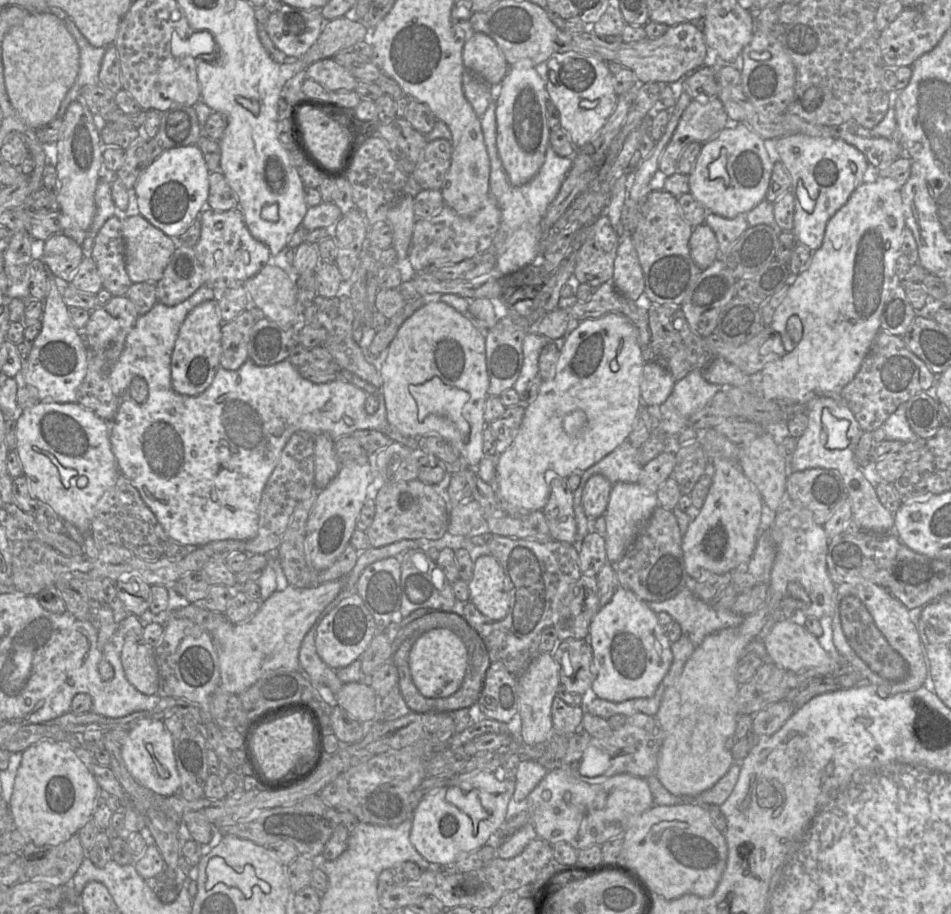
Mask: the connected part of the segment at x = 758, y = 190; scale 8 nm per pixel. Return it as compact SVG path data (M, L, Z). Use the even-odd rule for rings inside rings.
M747 125L724 128L706 141L689 176L690 194L709 213L733 219L746 215L766 199L774 163L771 161L764 139Z

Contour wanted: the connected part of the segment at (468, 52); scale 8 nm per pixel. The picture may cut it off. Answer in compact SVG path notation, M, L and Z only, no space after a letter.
M473 32L462 51L463 63L469 70L497 88L510 66L496 43L482 32Z

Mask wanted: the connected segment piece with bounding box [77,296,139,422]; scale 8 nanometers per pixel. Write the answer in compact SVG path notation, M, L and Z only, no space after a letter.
M113 296L105 305L96 306L90 311L89 320L81 331L87 351L87 372L77 389L77 403L107 422L113 421L120 401L112 392L107 369L120 356L126 336L138 317L136 308L127 296Z

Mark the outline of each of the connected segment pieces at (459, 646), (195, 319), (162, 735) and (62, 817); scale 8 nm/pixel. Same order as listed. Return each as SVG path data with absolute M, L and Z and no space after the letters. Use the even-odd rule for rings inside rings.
M436 628L423 634L412 646L409 654L412 680L427 698L444 698L454 694L462 685L468 667L468 650L454 631Z
M205 301L193 308L180 326L171 355L172 387L180 395L198 396L211 385L219 368L221 325L217 302Z
M145 719L138 722L128 731L120 751L128 772L140 785L164 797L179 793L180 776L174 755L173 736L162 720Z
M40 740L22 752L22 760L16 773L9 809L16 829L20 830L29 842L36 846L59 845L78 833L93 818L100 789L94 776L69 743Z

